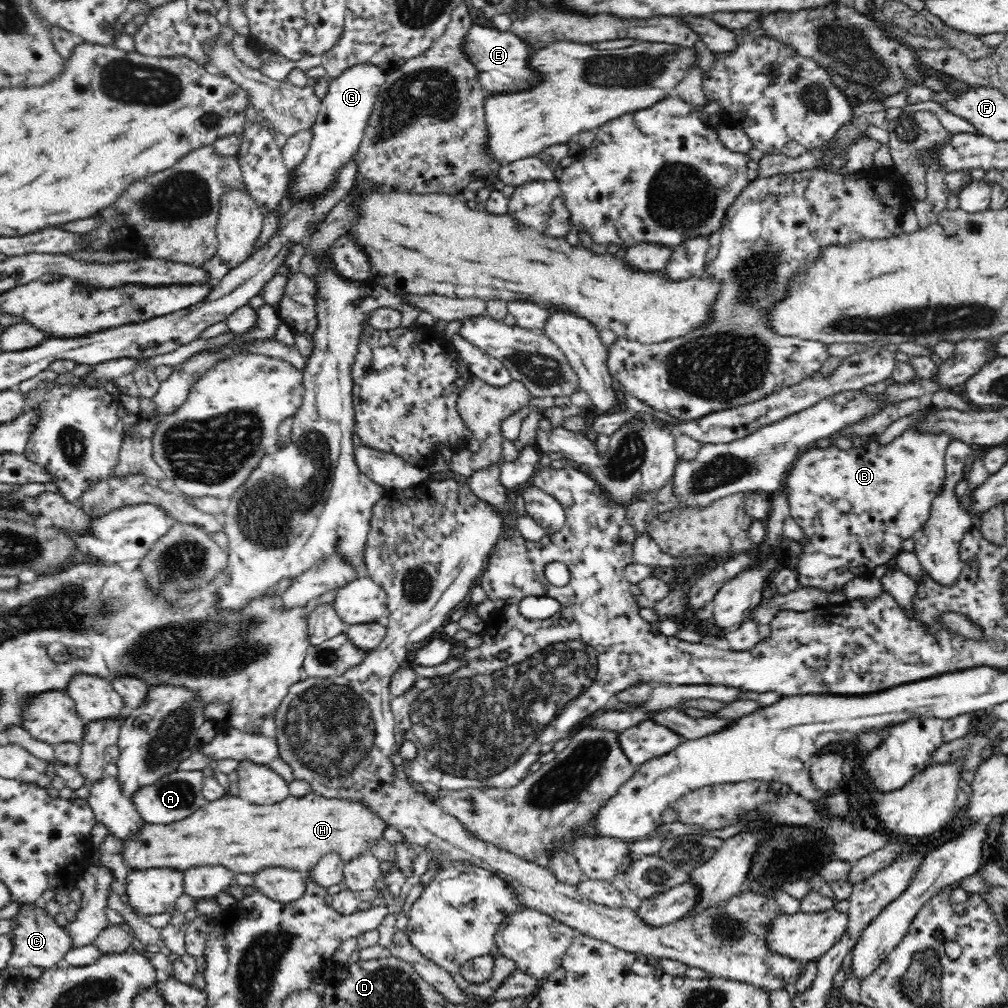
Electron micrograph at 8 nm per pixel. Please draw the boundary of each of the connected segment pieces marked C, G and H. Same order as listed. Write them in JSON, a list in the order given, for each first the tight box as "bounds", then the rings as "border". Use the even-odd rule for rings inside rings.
[{"bounds":[7,903,74,971],"border":[[[24,903],[20,914],[16,916],[19,926],[14,930],[14,954],[9,958],[7,966],[22,969],[24,966],[37,966],[42,971],[61,966],[63,957],[74,948],[72,938],[66,929],[58,926],[52,915],[48,915],[39,903]]]},{"bounds":[289,64,388,200],"border":[[[359,64],[345,70],[338,78],[331,79],[326,96],[321,100],[320,111],[311,129],[313,139],[305,159],[297,166],[297,179],[291,184],[289,192],[293,194],[293,200],[304,200],[310,194],[320,194],[326,192],[338,174],[338,170],[359,151],[359,146],[363,138],[369,117],[372,115],[374,103],[378,96],[378,88],[382,86],[388,74],[381,68],[369,64]]]},{"bounds":[123,792,390,874],"border":[[[308,792],[306,796],[290,796],[288,799],[275,804],[251,804],[238,796],[225,796],[219,800],[209,802],[184,820],[170,824],[150,824],[140,830],[134,840],[124,841],[123,859],[130,863],[132,869],[170,868],[186,871],[190,868],[202,866],[224,866],[231,872],[253,874],[264,868],[288,868],[300,873],[307,873],[320,862],[322,856],[336,853],[340,855],[342,863],[348,864],[354,858],[370,852],[371,848],[381,839],[390,827],[386,820],[378,817],[374,809],[348,800],[334,800],[322,798]]]}]

